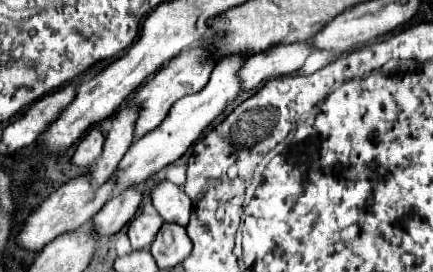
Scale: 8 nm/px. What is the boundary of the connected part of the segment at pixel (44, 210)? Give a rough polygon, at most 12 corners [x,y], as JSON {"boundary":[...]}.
{"boundary":[[90,172],[54,190],[24,222],[18,244],[42,250],[78,230],[112,198],[116,174]]}

